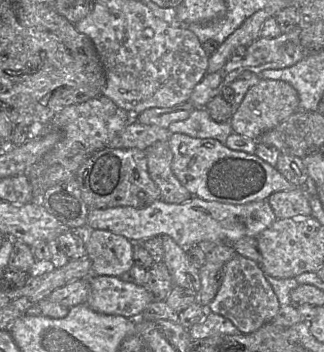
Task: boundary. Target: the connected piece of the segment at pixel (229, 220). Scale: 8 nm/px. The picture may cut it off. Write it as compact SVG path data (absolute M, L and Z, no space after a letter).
M192 197L189 201L181 204L167 203L158 199L145 208L123 206L90 209L86 224L90 230L107 230L124 236L134 243L168 235L185 249L197 245L201 241L232 245L243 237L256 238L276 219L267 200L233 205Z

